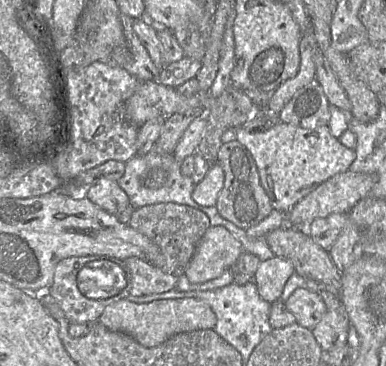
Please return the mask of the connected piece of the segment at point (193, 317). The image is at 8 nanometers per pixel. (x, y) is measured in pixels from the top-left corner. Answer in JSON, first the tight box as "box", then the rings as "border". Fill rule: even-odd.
{"box":[98,298,217,348],"border":[[[197,298],[162,299],[142,304],[120,299],[104,309],[98,322],[109,330],[126,333],[141,345],[151,348],[176,334],[213,329],[217,318],[211,307]]]}

